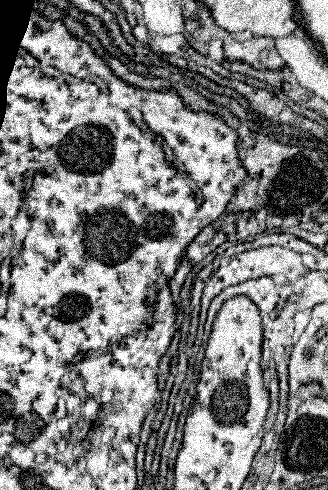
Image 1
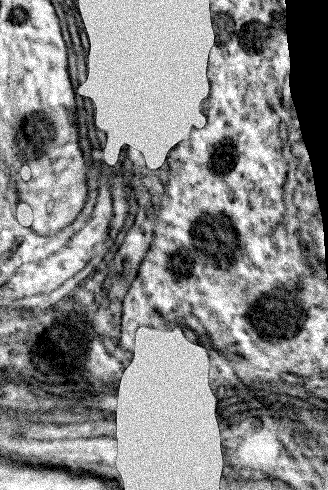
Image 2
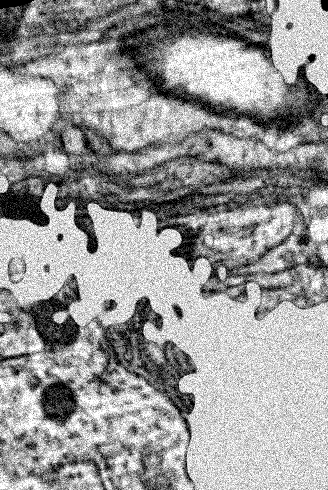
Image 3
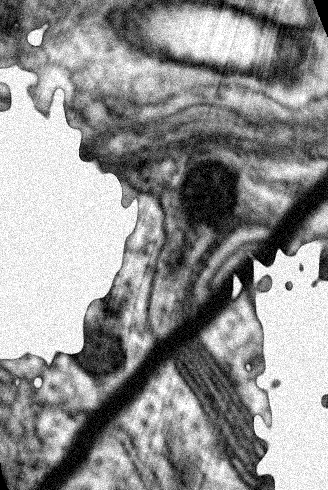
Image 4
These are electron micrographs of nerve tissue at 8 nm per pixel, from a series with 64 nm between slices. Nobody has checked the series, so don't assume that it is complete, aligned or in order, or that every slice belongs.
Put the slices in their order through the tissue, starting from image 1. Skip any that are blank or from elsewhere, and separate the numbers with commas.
1, 2, 4, 3

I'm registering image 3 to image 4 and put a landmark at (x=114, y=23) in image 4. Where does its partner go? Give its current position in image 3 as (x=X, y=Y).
(x=110, y=43)

